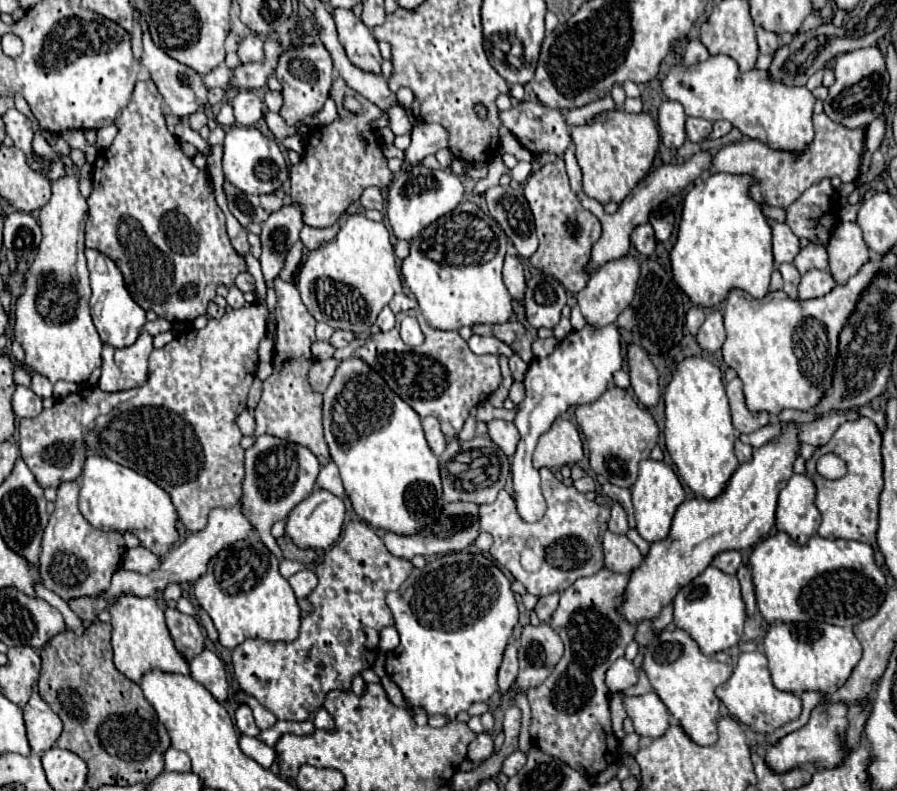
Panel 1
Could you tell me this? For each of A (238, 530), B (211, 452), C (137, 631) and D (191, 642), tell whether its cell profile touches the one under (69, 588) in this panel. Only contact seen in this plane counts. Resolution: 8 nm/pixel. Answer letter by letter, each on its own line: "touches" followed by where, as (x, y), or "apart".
A: touches (99, 593)
B: touches (68, 480)
C: apart
D: apart

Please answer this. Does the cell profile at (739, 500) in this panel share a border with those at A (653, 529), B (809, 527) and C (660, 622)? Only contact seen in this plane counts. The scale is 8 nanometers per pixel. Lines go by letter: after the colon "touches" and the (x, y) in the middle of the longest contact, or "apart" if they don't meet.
A: touches (670, 526)
B: touches (777, 499)
C: touches (661, 610)

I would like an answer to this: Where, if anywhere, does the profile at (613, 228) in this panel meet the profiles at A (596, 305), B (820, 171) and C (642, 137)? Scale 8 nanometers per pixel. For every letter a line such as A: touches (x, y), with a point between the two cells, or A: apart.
A: touches (609, 262)
B: touches (710, 163)
C: touches (581, 179)

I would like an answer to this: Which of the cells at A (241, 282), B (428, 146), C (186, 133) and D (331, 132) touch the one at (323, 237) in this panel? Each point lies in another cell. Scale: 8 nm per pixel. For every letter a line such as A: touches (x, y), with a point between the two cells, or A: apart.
A: apart
B: apart
C: apart
D: touches (327, 227)

